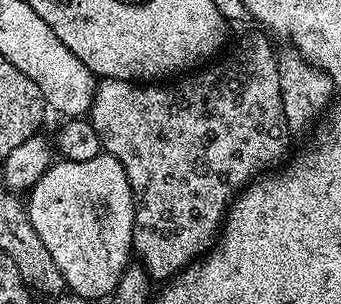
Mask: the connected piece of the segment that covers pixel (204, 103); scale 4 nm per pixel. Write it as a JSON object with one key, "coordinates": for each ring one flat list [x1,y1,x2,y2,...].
{"coordinates":[[256,32,260,33,246,34,232,50,229,48,216,59,221,61,213,60,209,69,201,68,196,71,201,73,193,72,188,75,193,77,185,76,180,79,185,81,177,85,104,79,97,86,90,120,100,137,103,152,118,159,126,171,132,199,136,202,132,252,135,260,148,270,153,282,167,282,205,256,213,248,237,192,265,171,275,170,285,160,289,138,286,136,280,72,276,66,278,53,272,50,273,42,267,32]]}

